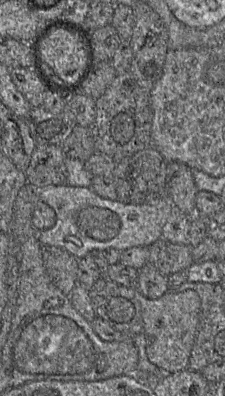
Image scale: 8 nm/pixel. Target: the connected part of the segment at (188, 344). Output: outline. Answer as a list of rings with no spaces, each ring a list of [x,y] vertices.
[[[169,290],[156,299],[139,293],[143,333],[147,338],[146,354],[149,361],[166,373],[188,369],[191,350],[200,319],[200,296],[193,290]]]

